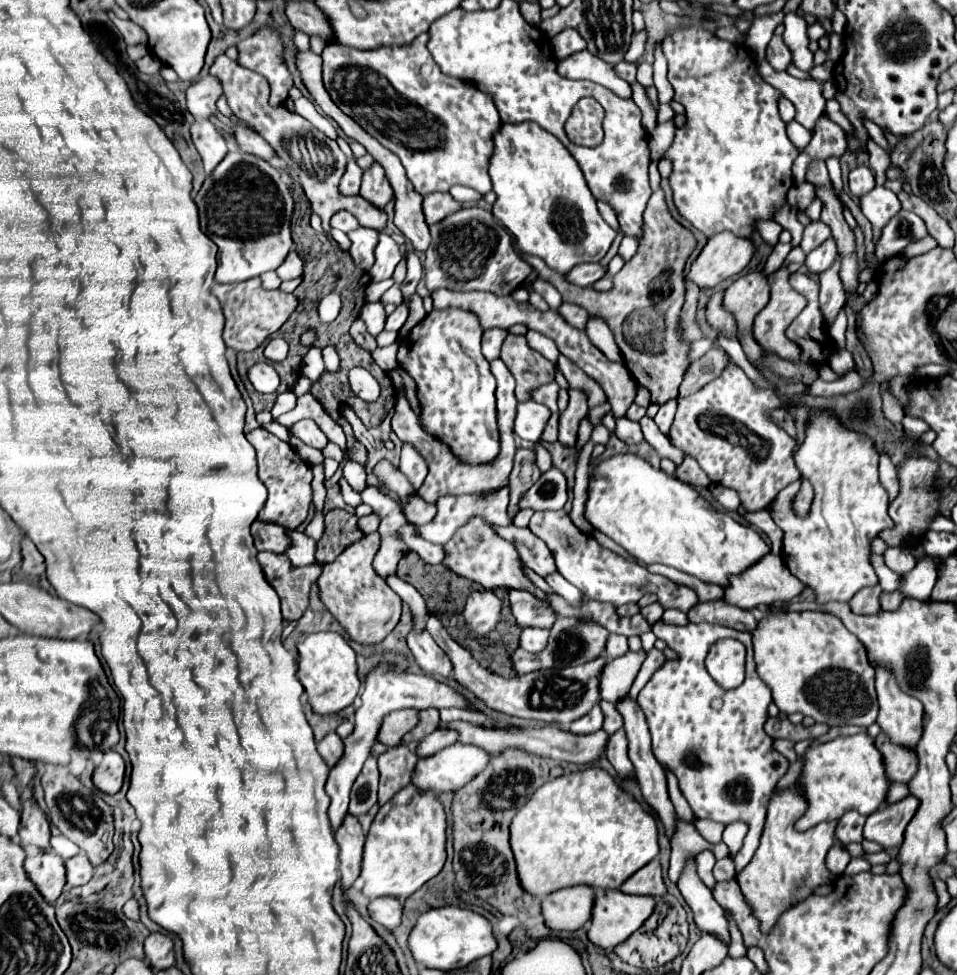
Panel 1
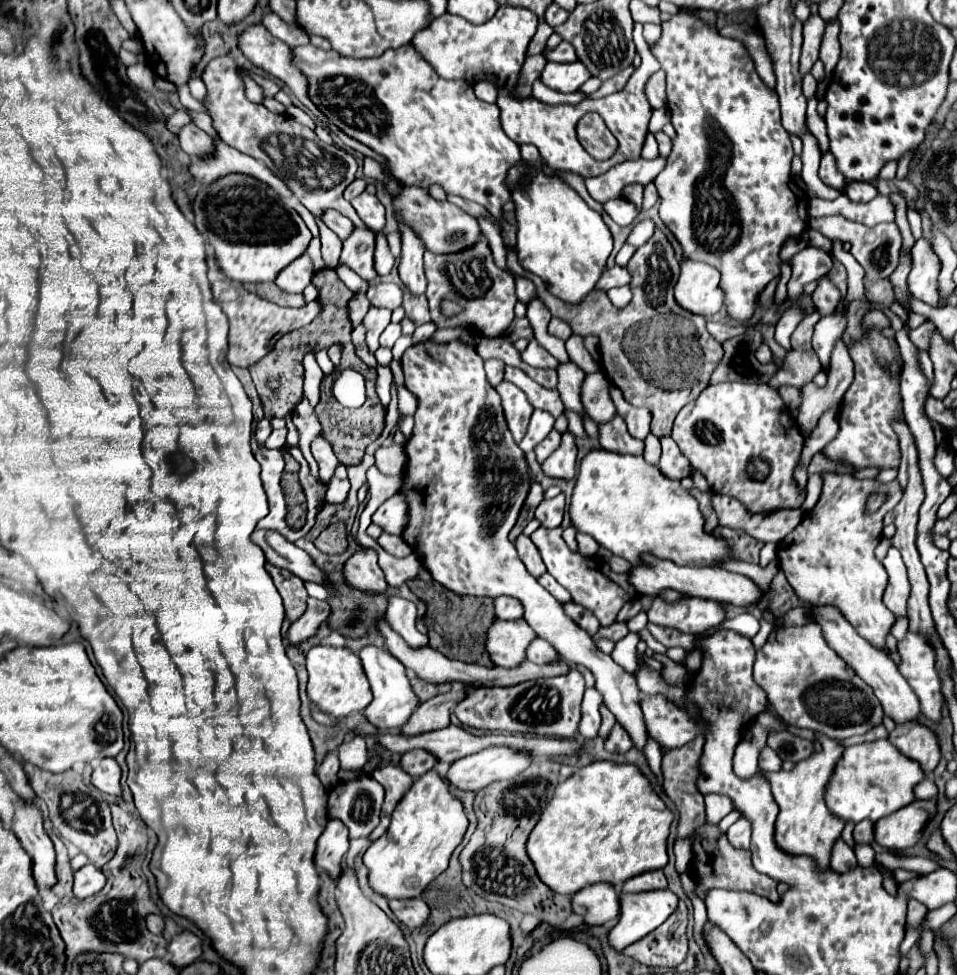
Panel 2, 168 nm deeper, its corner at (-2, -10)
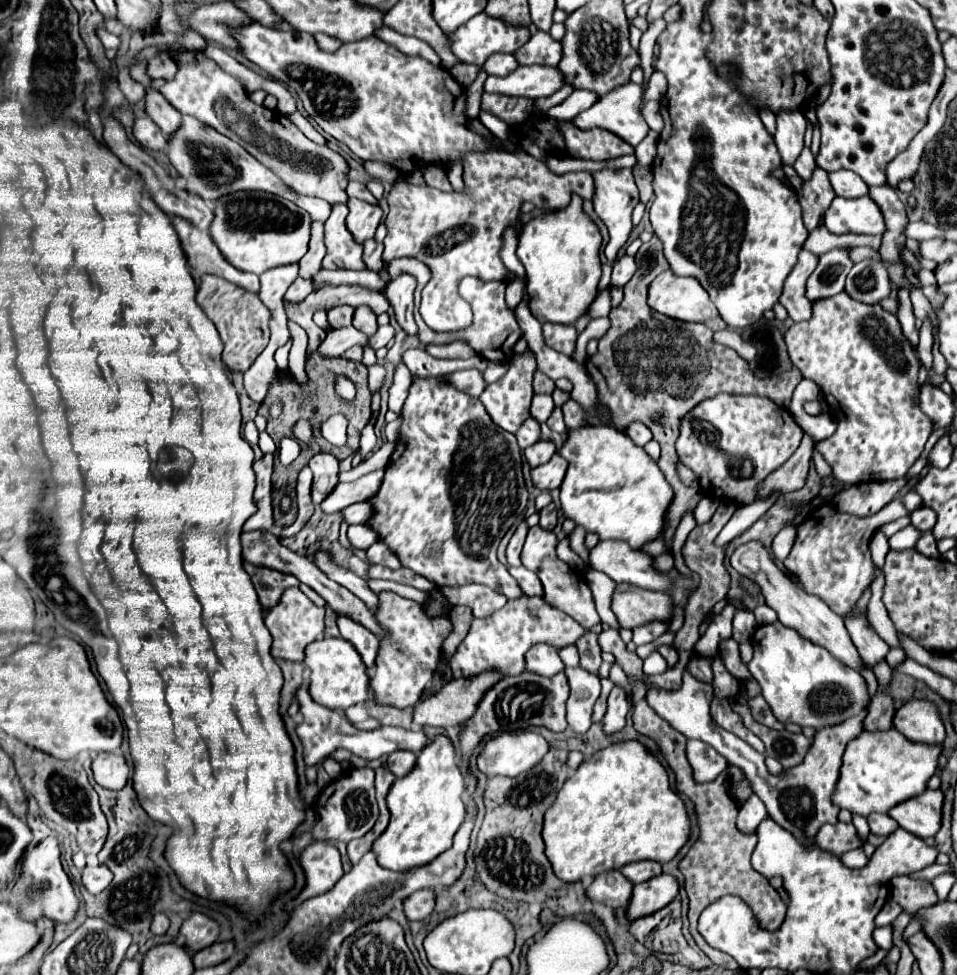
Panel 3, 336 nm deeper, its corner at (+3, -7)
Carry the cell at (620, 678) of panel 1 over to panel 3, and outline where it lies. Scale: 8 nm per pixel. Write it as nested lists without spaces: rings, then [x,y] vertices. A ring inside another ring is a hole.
[[[567,645],[559,651],[559,656],[561,657],[565,666],[576,667],[579,664],[579,653],[575,645]]]

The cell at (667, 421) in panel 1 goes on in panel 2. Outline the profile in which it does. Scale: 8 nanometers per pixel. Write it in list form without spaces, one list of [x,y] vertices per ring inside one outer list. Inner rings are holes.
[[[670,436],[660,438],[660,442],[662,442],[662,456],[660,456],[658,468],[660,468],[668,478],[672,478],[672,480],[682,480],[682,478],[686,478],[686,476],[692,476],[694,468],[692,468],[692,464],[686,460],[686,456],[682,458],[678,444],[676,444]]]

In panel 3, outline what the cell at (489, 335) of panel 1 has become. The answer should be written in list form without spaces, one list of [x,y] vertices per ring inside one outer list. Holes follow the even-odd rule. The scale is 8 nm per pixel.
[[[465,369],[465,371],[451,373],[447,377],[449,377],[449,381],[453,381],[453,385],[457,385],[459,389],[465,389],[465,393],[481,395],[487,387],[487,383],[483,379],[483,371],[479,371],[479,369]]]

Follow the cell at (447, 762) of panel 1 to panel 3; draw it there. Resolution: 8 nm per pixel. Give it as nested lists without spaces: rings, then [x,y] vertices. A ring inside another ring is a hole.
[[[501,731],[481,749],[477,757],[477,769],[487,777],[505,775],[515,777],[525,769],[531,769],[549,751],[547,741],[539,733]]]

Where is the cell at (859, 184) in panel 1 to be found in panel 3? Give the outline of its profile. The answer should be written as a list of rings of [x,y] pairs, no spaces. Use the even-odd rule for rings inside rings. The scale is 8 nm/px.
[[[845,169],[843,171],[833,171],[833,173],[829,173],[829,181],[831,181],[831,185],[833,185],[833,189],[839,197],[855,199],[855,197],[869,195],[869,187],[853,171],[845,171]]]

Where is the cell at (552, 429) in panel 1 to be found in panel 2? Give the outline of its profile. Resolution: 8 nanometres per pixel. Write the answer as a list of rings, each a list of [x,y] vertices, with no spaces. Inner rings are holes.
[[[552,430],[536,448],[534,448],[534,452],[536,452],[536,458],[538,458],[538,462],[542,464],[558,446],[560,446],[560,432],[556,432],[556,430]]]

